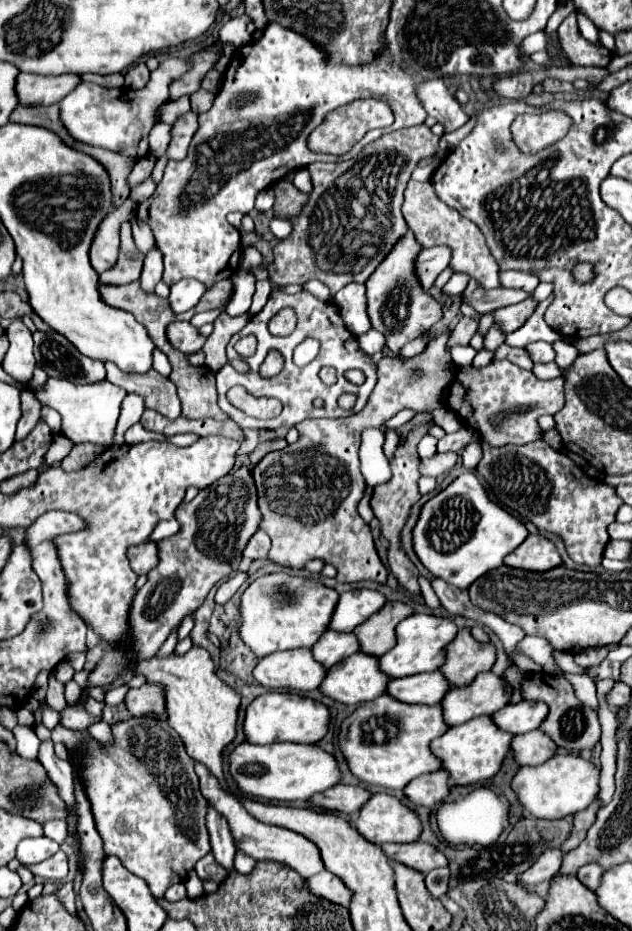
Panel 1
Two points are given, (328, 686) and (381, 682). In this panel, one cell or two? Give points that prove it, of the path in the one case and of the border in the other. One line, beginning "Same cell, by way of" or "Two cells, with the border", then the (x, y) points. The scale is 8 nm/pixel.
Same cell, by way of (336, 684), (358, 694)

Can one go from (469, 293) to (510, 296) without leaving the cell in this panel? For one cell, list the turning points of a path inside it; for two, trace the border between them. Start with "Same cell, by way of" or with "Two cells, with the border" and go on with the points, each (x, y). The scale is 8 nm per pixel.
Same cell, by way of (469, 294), (483, 306)

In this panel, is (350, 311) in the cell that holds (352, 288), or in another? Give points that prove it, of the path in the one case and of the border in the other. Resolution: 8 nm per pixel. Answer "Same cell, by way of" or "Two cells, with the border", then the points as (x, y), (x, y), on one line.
Same cell, by way of (351, 300)

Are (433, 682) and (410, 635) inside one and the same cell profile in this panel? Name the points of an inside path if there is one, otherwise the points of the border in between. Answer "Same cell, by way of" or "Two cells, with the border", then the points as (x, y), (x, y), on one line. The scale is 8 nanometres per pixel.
Two cells, with the border (390, 680), (398, 679), (401, 677), (408, 677), (411, 675), (418, 675), (419, 673), (428, 673), (431, 671), (439, 670)

